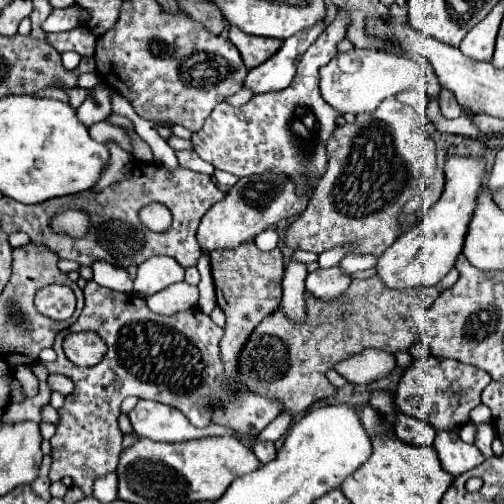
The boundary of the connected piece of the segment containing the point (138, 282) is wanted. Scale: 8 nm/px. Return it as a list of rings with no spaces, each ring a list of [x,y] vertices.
[[[150,257],[138,265],[134,279],[134,293],[150,297],[164,287],[184,281],[184,267],[172,257]]]

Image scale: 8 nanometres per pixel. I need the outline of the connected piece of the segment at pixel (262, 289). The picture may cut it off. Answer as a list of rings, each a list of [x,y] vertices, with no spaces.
[[[248,241],[236,249],[214,251],[210,253],[210,259],[212,259],[210,265],[216,283],[216,301],[226,315],[224,337],[220,341],[220,355],[226,365],[226,377],[230,379],[230,385],[234,389],[242,389],[240,381],[236,379],[236,355],[240,353],[240,347],[244,347],[254,327],[264,317],[274,313],[280,305],[280,297],[282,297],[280,279],[284,275],[284,257],[278,247],[264,253],[254,245],[254,241]]]

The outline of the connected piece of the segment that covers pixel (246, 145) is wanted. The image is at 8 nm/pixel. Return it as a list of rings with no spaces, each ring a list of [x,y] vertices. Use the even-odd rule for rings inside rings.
[[[338,13],[322,35],[308,47],[298,63],[290,87],[254,95],[246,105],[232,107],[220,103],[214,107],[200,131],[192,133],[192,149],[216,169],[236,177],[276,173],[296,185],[298,195],[306,195],[326,171],[326,143],[336,129],[336,111],[322,99],[318,89],[318,69],[338,55],[338,43],[346,37],[348,15]]]

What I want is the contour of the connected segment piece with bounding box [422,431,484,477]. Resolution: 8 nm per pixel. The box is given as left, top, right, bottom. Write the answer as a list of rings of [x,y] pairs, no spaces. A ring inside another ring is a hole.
[[[438,431],[433,444],[422,447],[434,447],[438,451],[438,459],[442,463],[442,469],[448,471],[454,477],[474,469],[476,465],[480,465],[484,461],[478,447],[470,445],[470,443],[464,443],[458,437],[458,433]]]

